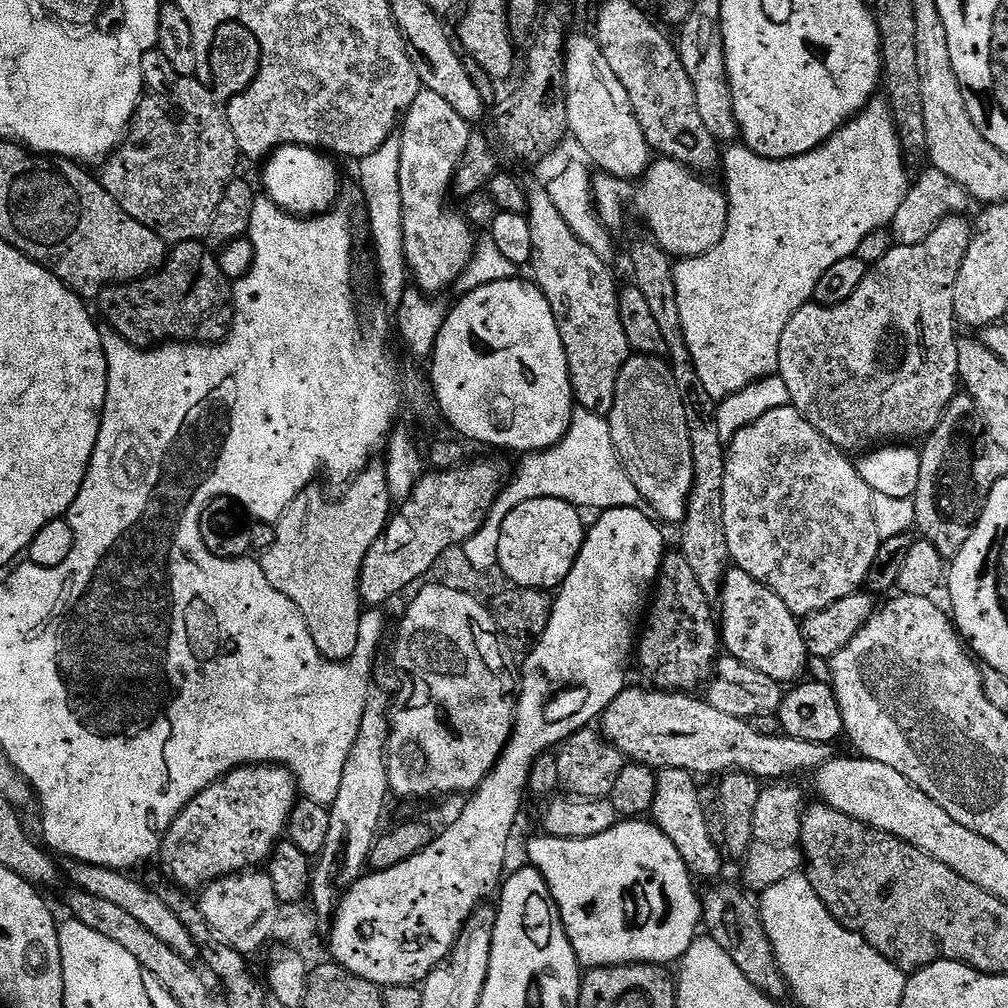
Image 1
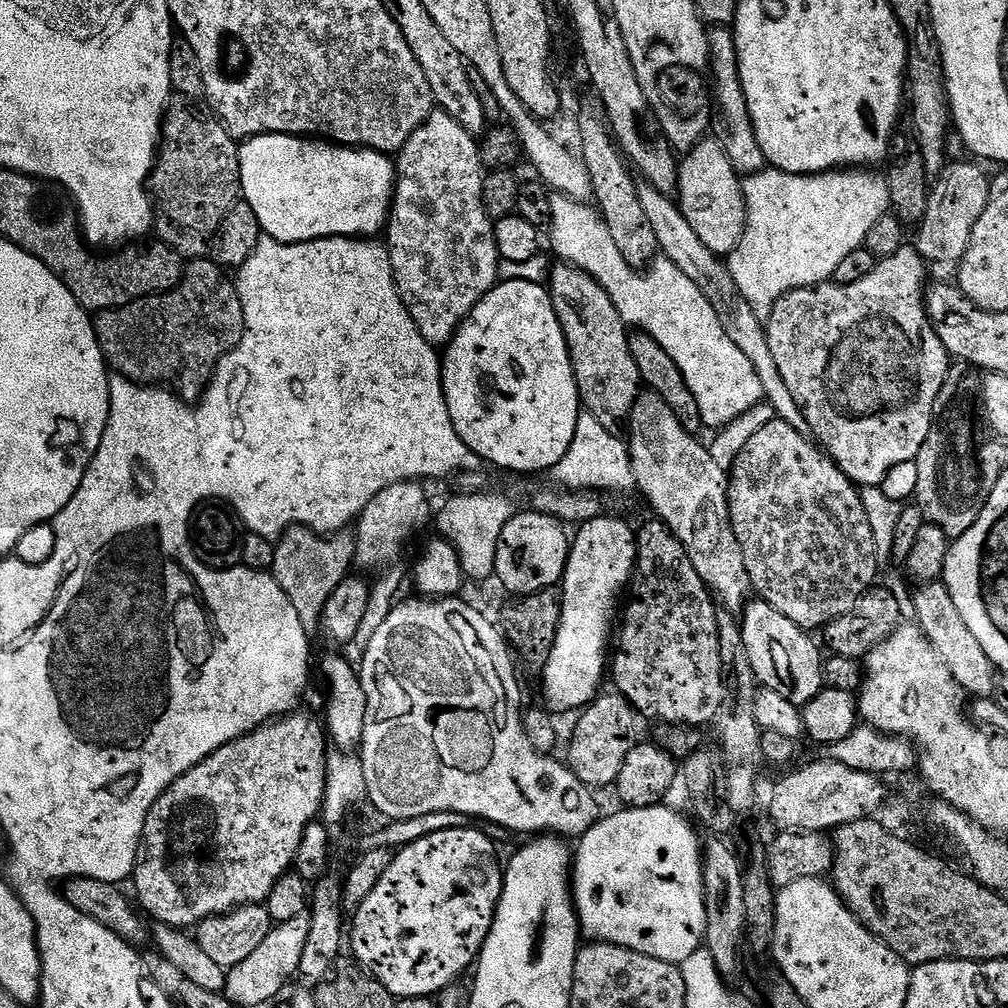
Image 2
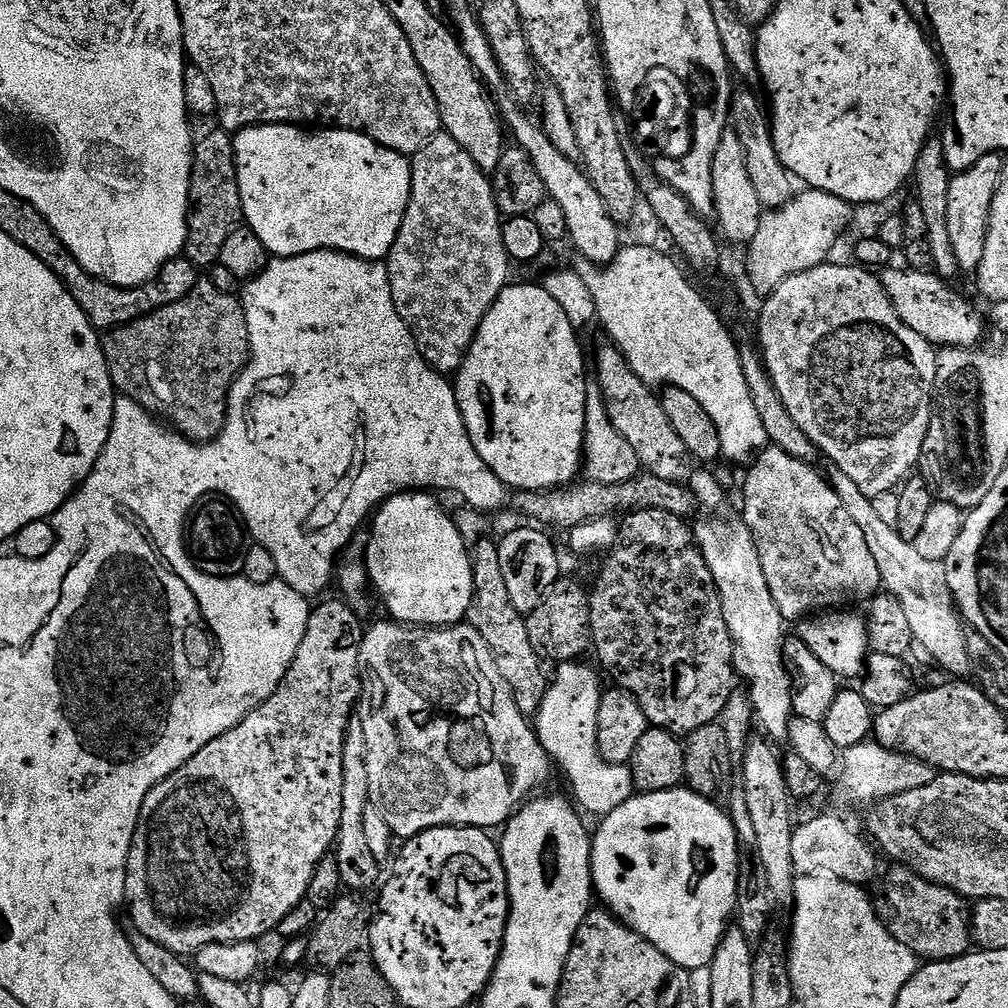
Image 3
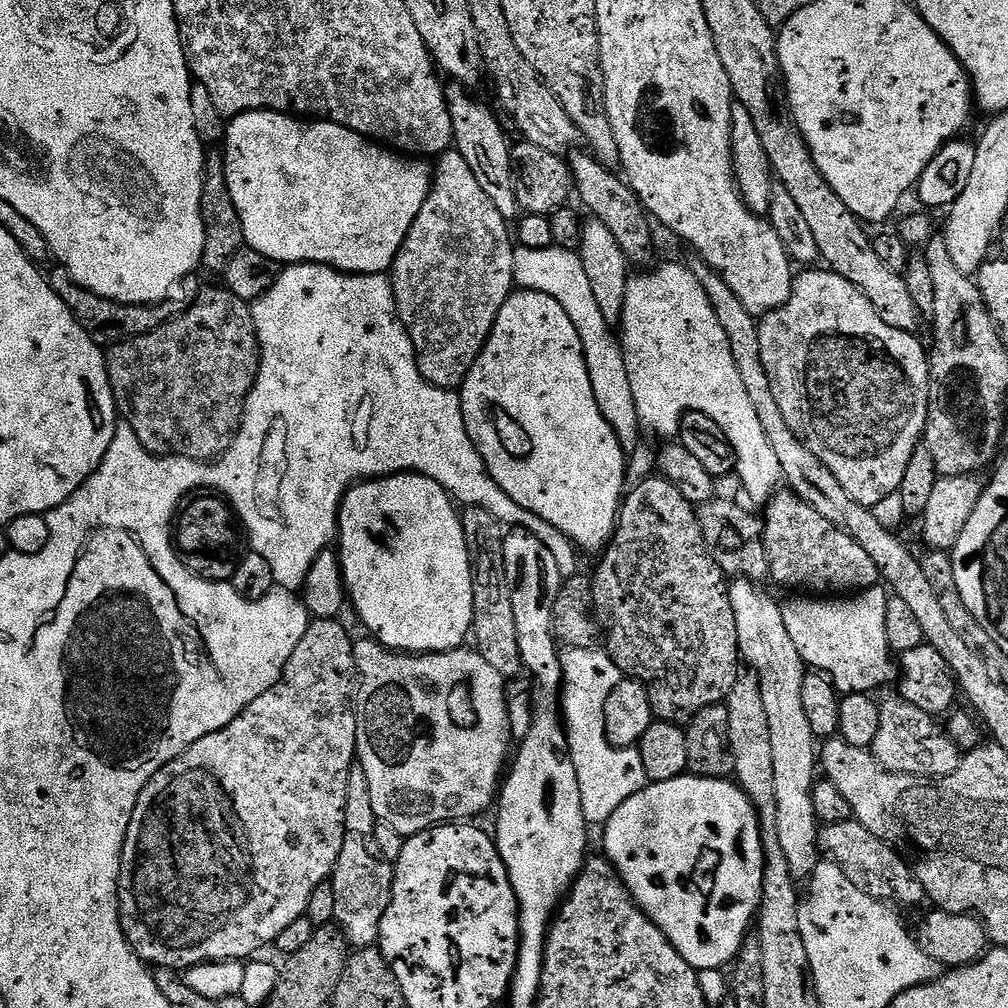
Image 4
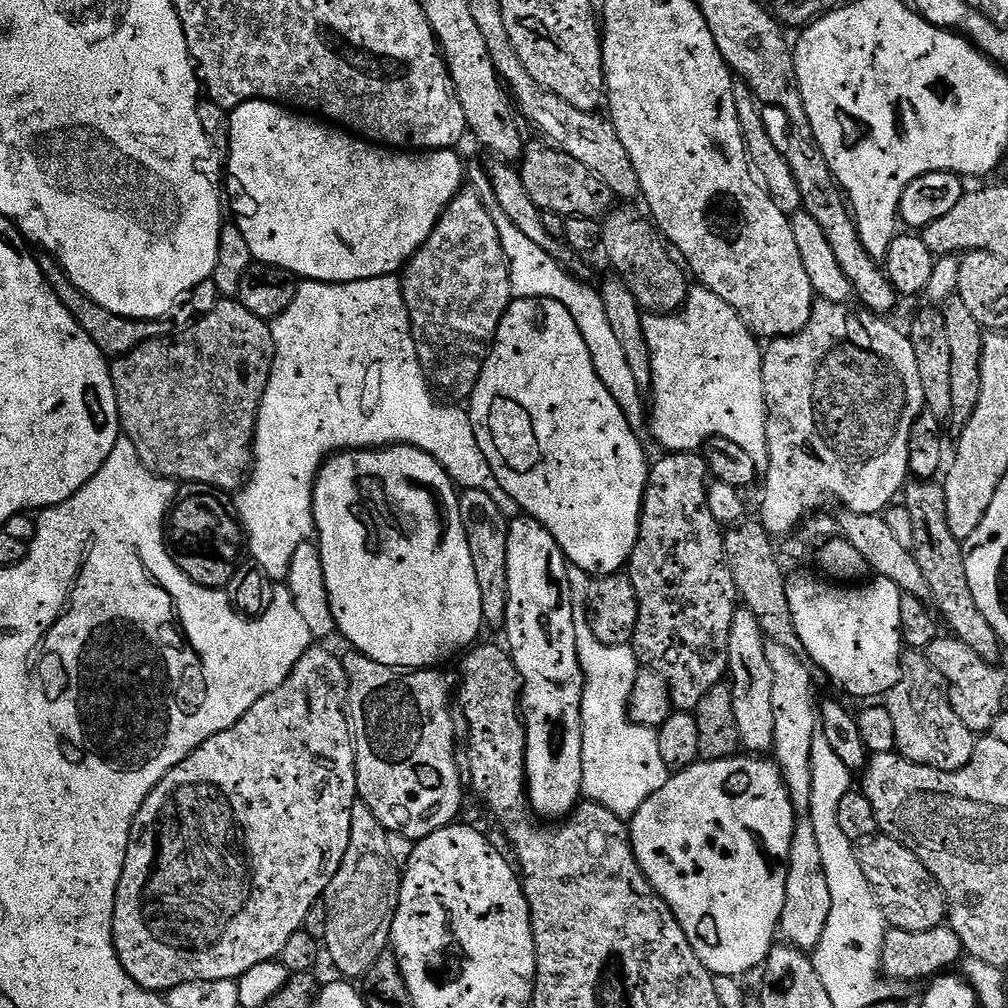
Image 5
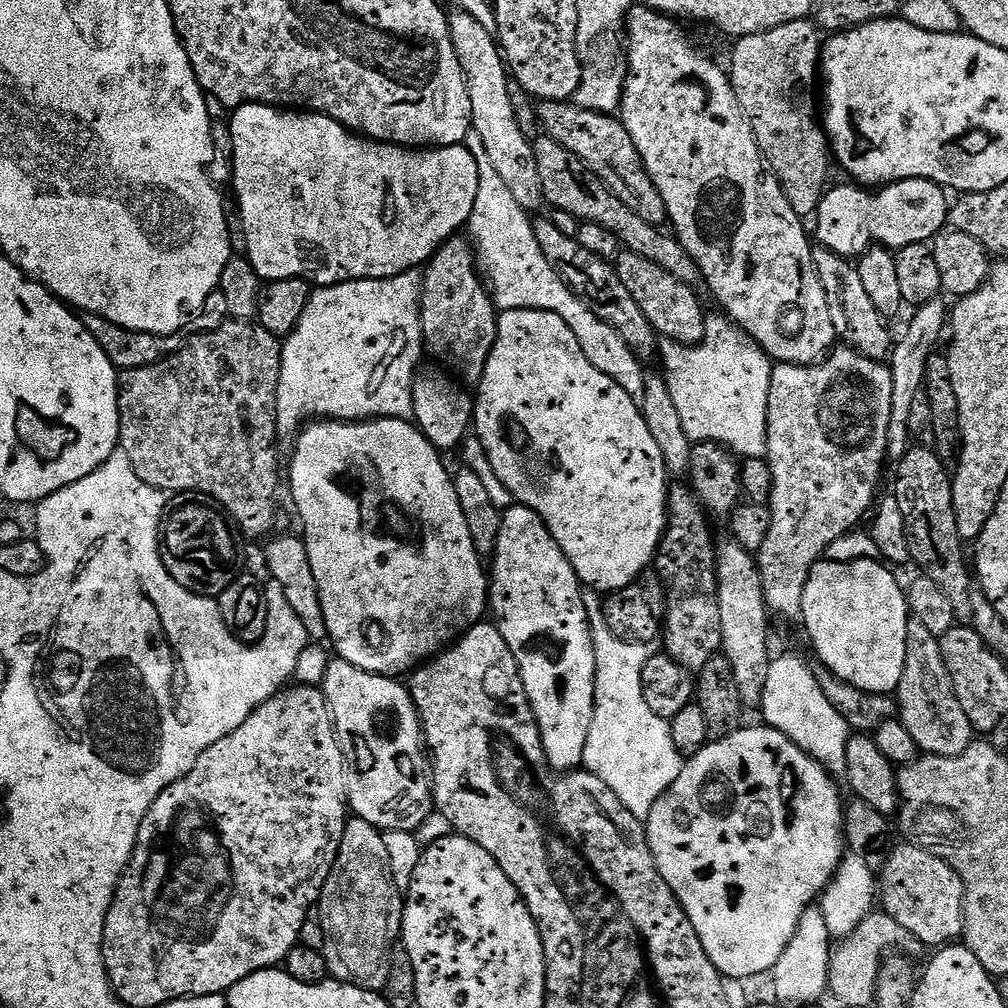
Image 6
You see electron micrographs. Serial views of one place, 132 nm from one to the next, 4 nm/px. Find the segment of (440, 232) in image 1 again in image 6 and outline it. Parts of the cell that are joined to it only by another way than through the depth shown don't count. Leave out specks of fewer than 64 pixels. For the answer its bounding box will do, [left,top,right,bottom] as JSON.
[420,234,498,386]

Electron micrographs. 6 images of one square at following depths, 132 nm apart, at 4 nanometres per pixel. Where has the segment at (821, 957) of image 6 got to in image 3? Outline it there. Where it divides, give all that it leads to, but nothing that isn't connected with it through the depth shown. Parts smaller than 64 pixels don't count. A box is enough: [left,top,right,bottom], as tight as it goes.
[694,515,794,741]

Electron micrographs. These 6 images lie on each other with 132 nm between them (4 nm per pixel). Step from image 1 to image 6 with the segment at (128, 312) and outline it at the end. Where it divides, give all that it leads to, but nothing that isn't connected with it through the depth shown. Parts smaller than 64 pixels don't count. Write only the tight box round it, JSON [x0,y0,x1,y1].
[118,319,282,536]

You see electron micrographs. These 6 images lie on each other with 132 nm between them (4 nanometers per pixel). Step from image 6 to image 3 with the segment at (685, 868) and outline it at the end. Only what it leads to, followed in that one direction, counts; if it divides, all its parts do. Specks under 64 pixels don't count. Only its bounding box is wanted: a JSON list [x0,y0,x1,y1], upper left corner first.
[592,786,740,970]

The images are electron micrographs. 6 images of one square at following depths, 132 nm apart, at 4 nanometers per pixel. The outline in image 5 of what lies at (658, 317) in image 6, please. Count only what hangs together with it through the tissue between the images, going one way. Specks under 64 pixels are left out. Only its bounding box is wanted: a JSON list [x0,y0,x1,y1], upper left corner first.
[600,206,690,316]

